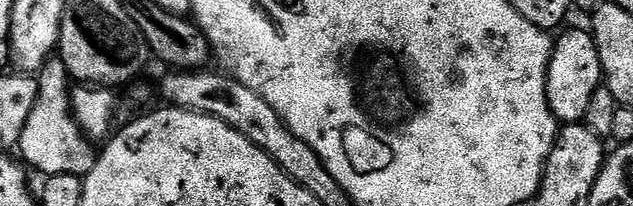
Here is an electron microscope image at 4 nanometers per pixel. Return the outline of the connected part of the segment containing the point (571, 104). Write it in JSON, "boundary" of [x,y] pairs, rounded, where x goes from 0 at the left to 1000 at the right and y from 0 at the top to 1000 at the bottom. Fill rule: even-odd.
{"boundary":[[[929,141],[897,150],[886,189],[880,184],[863,374],[863,471],[878,583],[891,607],[923,583],[926,529],[932,529],[932,490],[949,417],[948,282],[937,155]]]}

